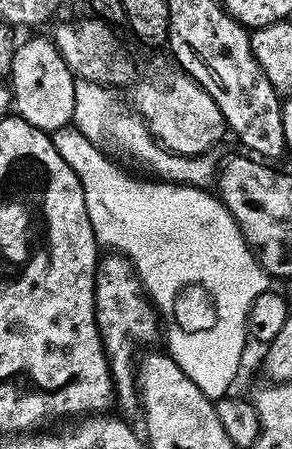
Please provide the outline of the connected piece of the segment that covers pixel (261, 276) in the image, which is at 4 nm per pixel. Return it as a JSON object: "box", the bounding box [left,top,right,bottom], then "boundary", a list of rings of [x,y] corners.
{"box":[53,127,269,399],"boundary":[[[74,127],[56,129],[53,134],[53,140],[57,147],[57,155],[61,155],[61,159],[65,159],[65,163],[69,163],[69,167],[73,167],[73,171],[81,183],[81,191],[85,195],[85,211],[89,215],[89,223],[93,223],[95,240],[99,242],[104,250],[114,251],[130,261],[131,266],[135,268],[135,274],[139,277],[143,288],[146,289],[148,297],[151,298],[151,304],[155,306],[161,318],[162,328],[165,330],[165,341],[167,337],[166,352],[175,360],[177,367],[181,367],[181,371],[185,371],[185,375],[189,375],[189,379],[193,379],[193,383],[197,383],[197,387],[201,387],[201,391],[206,397],[218,399],[228,396],[232,392],[231,384],[234,383],[235,376],[239,373],[239,364],[243,361],[243,352],[246,351],[247,345],[249,346],[249,334],[247,331],[249,307],[253,307],[253,299],[257,299],[257,295],[268,292],[269,285],[267,285],[267,281],[269,282],[269,274],[259,266],[255,253],[247,245],[247,240],[241,235],[241,231],[227,206],[219,200],[214,192],[208,191],[203,187],[176,185],[162,179],[142,181],[139,177],[130,177],[125,170],[118,169],[99,150],[102,148],[96,142],[91,141],[85,135],[81,135],[81,131]]]}

